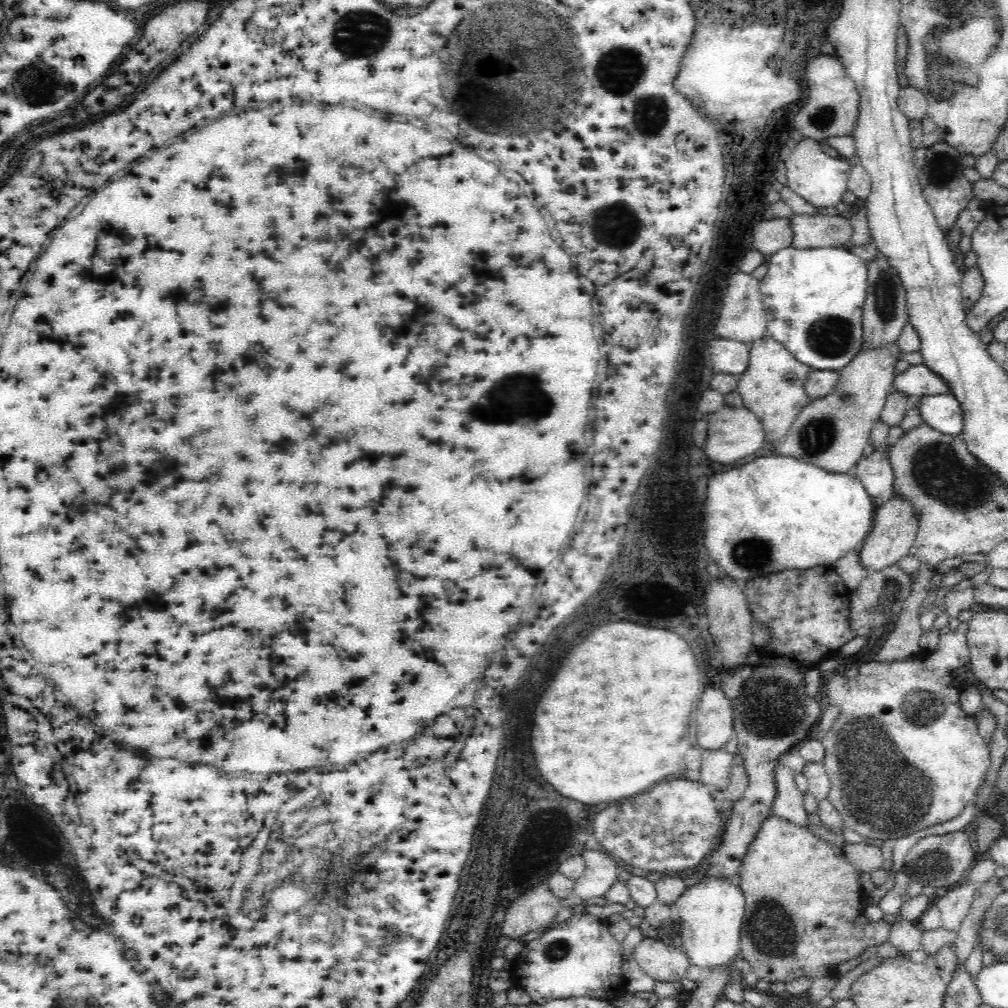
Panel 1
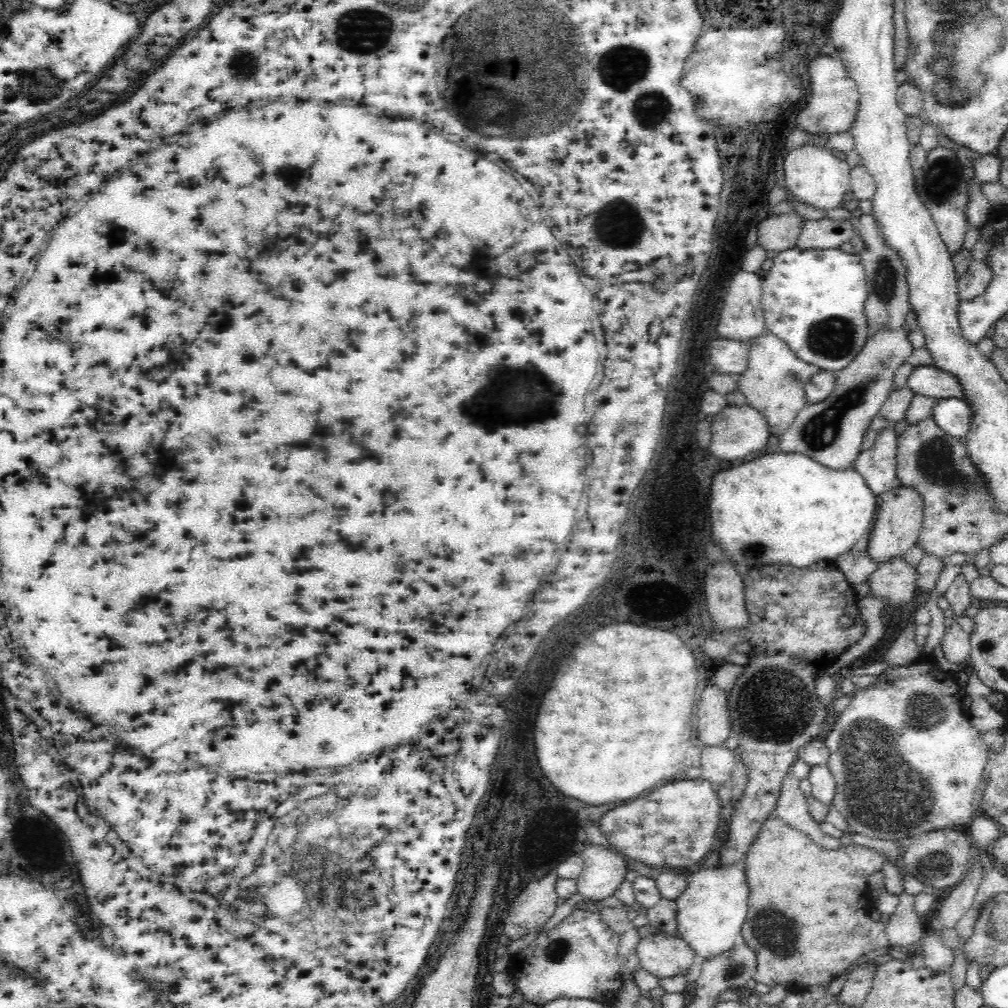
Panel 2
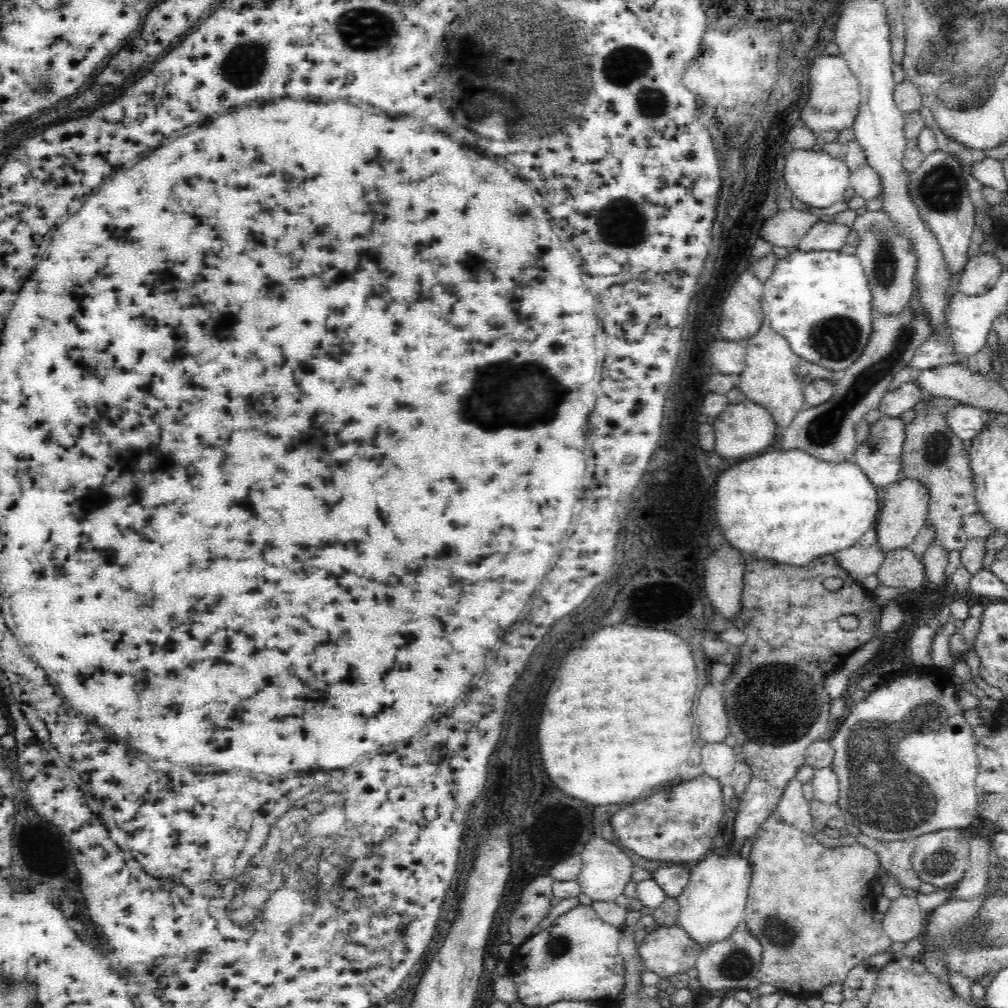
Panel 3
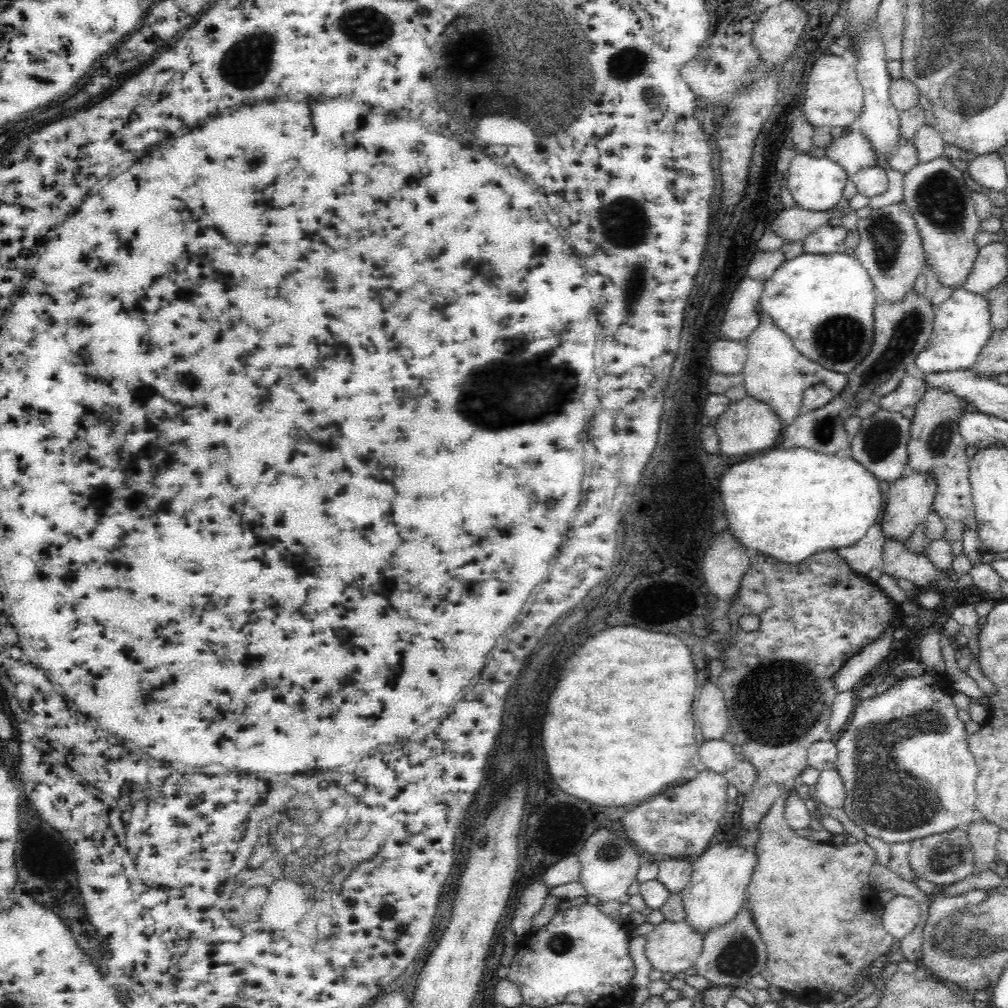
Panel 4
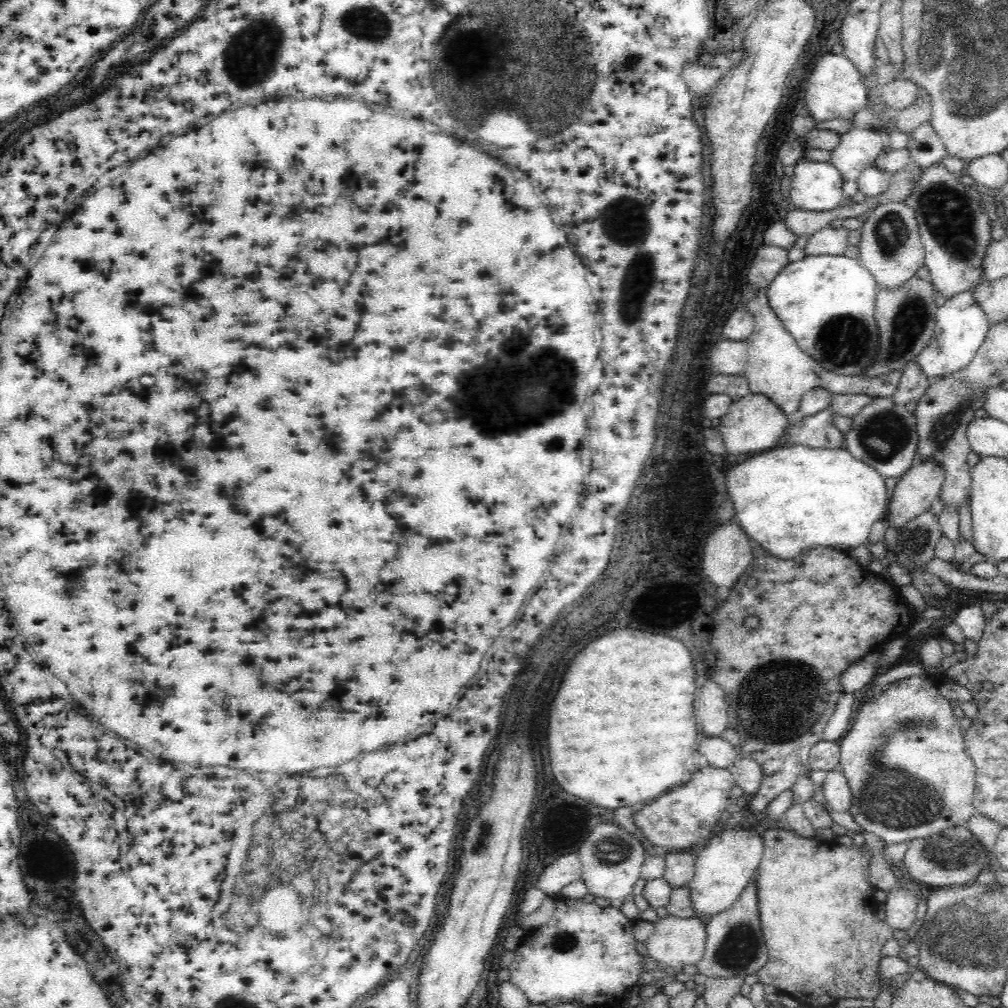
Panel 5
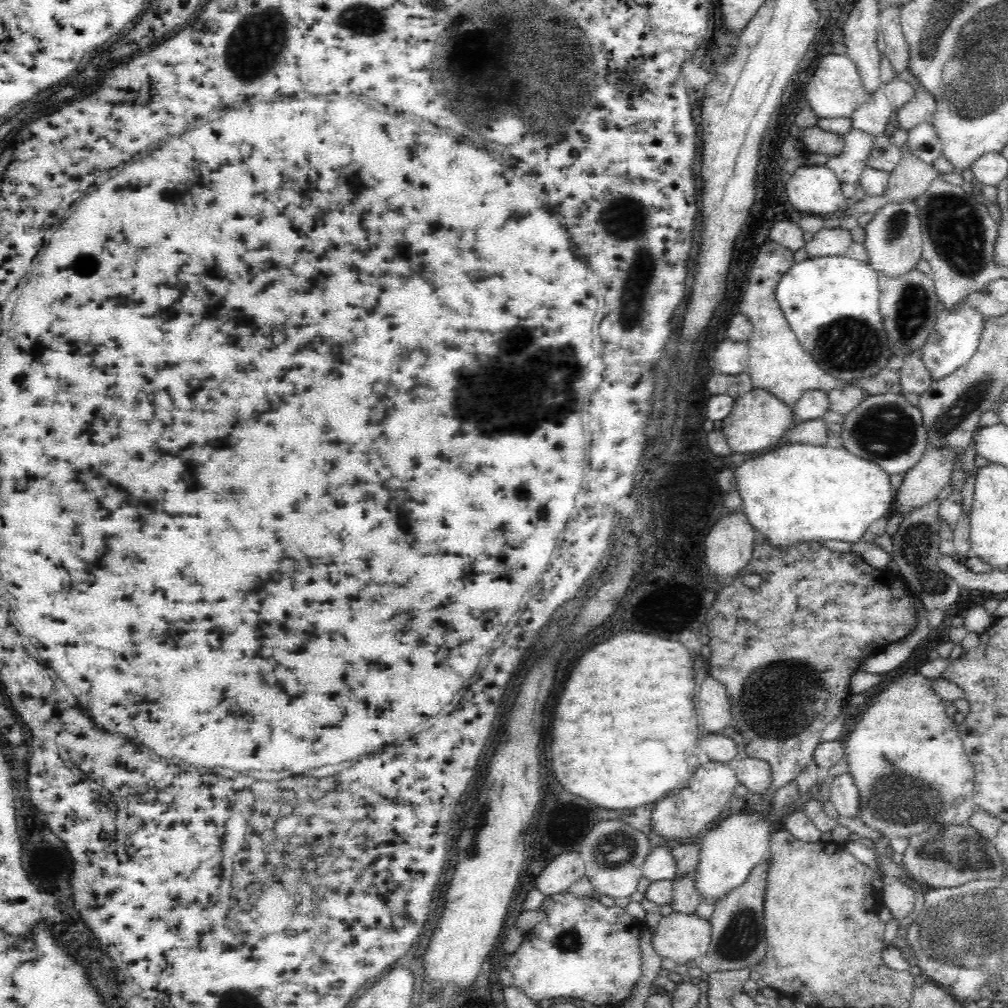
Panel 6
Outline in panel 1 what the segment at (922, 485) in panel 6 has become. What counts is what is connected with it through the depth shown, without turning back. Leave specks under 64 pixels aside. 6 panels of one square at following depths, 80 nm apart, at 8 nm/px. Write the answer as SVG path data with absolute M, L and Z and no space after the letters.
M902 497L890 498L888 502L874 510L872 528L866 535L860 554L858 554L862 567L872 572L896 565L898 560L908 555L908 550L916 536L916 530L918 530L918 517L916 513L912 513L910 501Z

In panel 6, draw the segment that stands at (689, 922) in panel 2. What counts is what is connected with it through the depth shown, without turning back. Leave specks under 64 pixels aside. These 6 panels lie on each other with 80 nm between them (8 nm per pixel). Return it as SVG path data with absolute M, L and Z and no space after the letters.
M732 813L725 820L721 819L718 826L707 830L699 841L701 850L694 870L695 890L699 893L700 902L716 906L730 892L744 885L750 871L767 858L770 832L774 831L770 823L768 817L757 814Z

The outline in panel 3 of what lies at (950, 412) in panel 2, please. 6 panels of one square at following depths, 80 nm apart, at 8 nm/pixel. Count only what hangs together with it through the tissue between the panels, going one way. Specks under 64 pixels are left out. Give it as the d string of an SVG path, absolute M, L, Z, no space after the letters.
M962 402L943 410L948 427L962 440L971 440L993 420L988 411Z

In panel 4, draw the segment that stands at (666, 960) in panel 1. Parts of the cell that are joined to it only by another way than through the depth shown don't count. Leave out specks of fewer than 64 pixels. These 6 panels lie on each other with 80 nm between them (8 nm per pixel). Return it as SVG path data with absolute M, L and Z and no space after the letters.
M684 920L662 921L645 939L644 952L651 968L663 974L675 975L694 967L703 948L703 936Z

